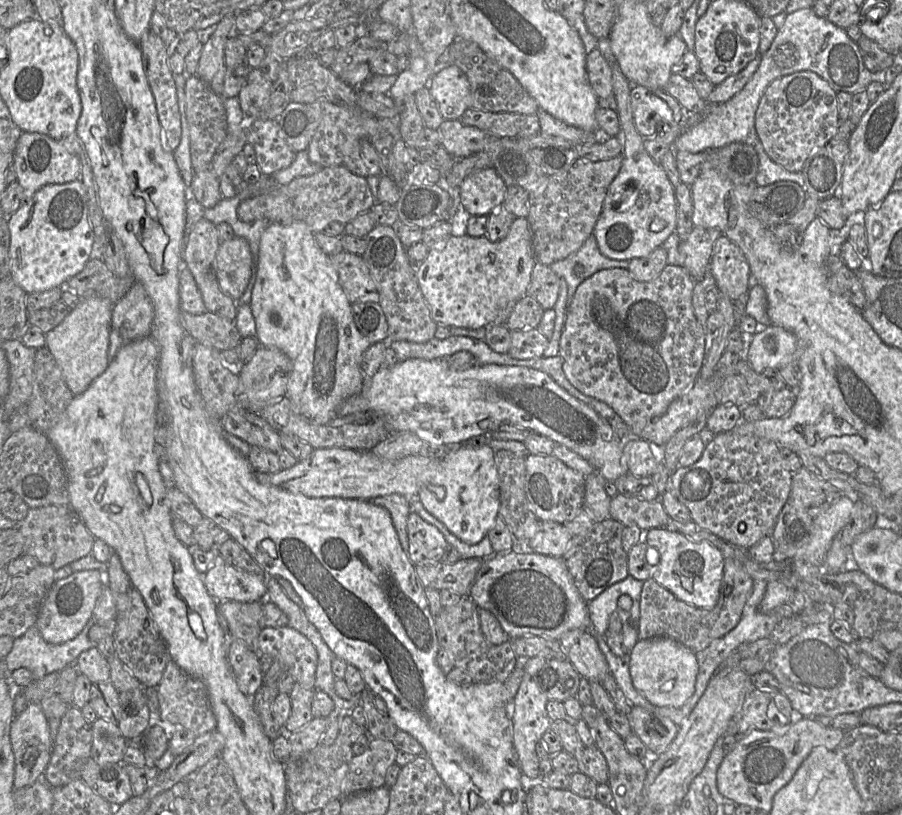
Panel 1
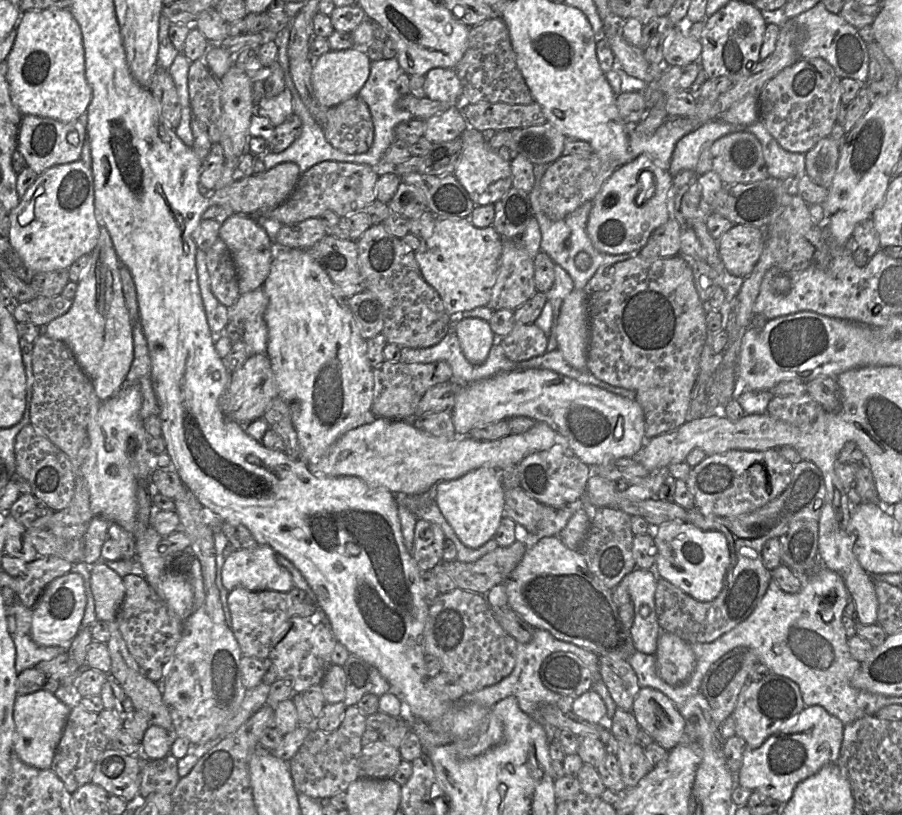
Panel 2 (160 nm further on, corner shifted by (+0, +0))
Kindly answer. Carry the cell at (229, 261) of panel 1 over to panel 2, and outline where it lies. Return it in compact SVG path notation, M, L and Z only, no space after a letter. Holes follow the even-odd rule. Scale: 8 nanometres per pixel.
M233 213L221 224L219 238L227 246L235 264L239 293L245 294L262 287L270 271L275 246L254 216Z

